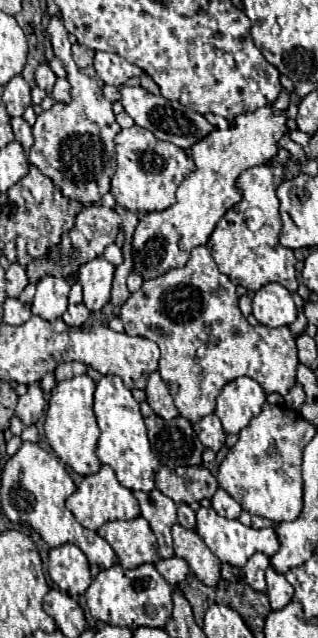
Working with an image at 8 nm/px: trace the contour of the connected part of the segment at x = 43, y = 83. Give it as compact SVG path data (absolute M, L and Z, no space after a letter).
M39 65L39 69L37 69L37 73L35 73L35 81L37 81L37 87L41 87L41 89L45 89L47 93L51 93L51 89L53 89L53 85L55 85L55 73L51 71L51 67L49 65Z

